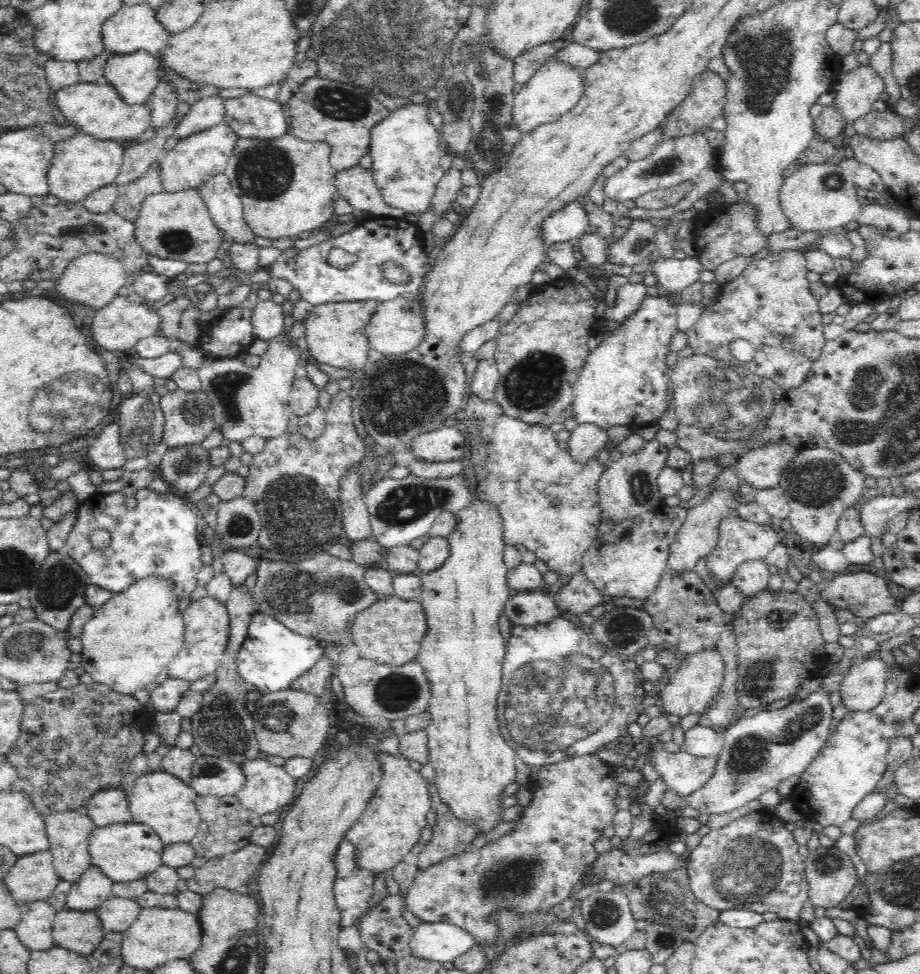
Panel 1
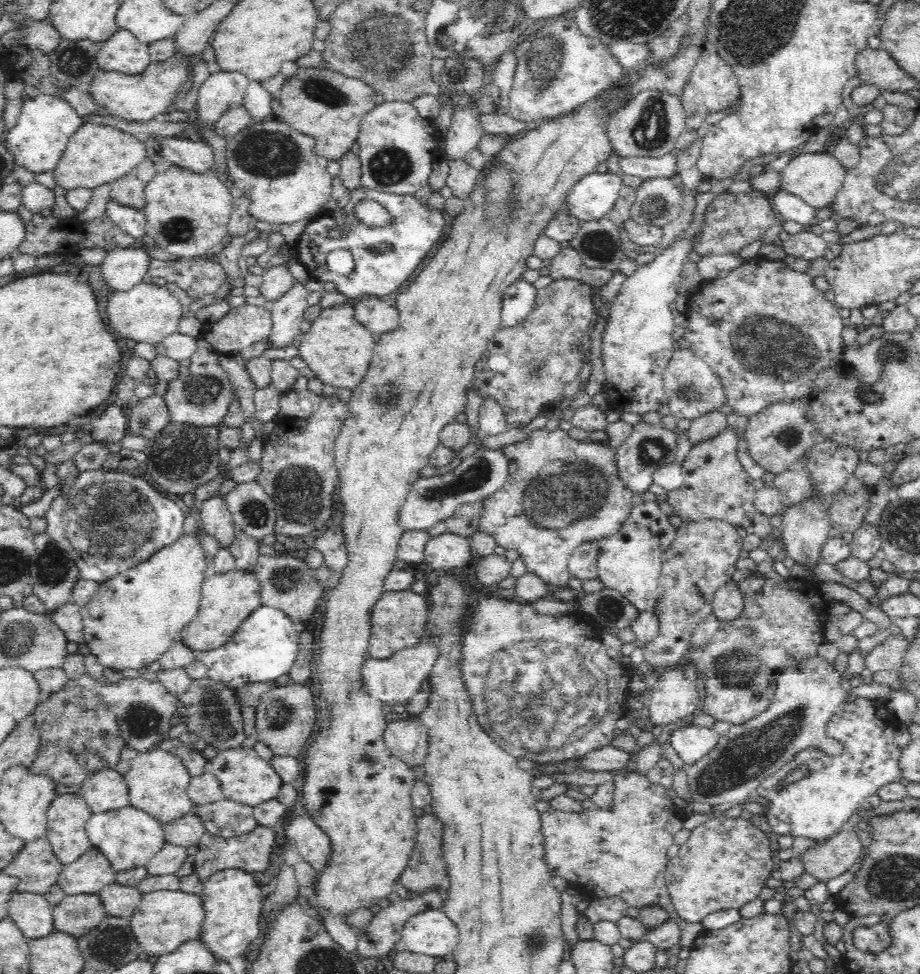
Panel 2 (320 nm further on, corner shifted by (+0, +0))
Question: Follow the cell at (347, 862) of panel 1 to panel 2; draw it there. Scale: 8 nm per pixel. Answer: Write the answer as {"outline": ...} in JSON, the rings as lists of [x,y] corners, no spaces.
{"outline":[[[307,814],[290,817],[284,836],[288,846],[296,848],[316,872],[328,870],[328,860],[332,862],[332,840]]]}

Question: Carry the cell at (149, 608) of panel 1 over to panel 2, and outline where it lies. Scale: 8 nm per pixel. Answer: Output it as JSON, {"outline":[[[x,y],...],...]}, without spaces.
{"outline":[[[201,531],[185,534],[172,546],[162,548],[148,560],[135,568],[127,569],[110,580],[100,583],[98,592],[86,606],[80,607],[83,620],[83,642],[105,672],[116,673],[124,670],[140,670],[160,660],[168,652],[174,640],[181,638],[181,632],[198,614],[201,601],[201,589],[206,580],[207,557],[204,554],[200,537]]]}

